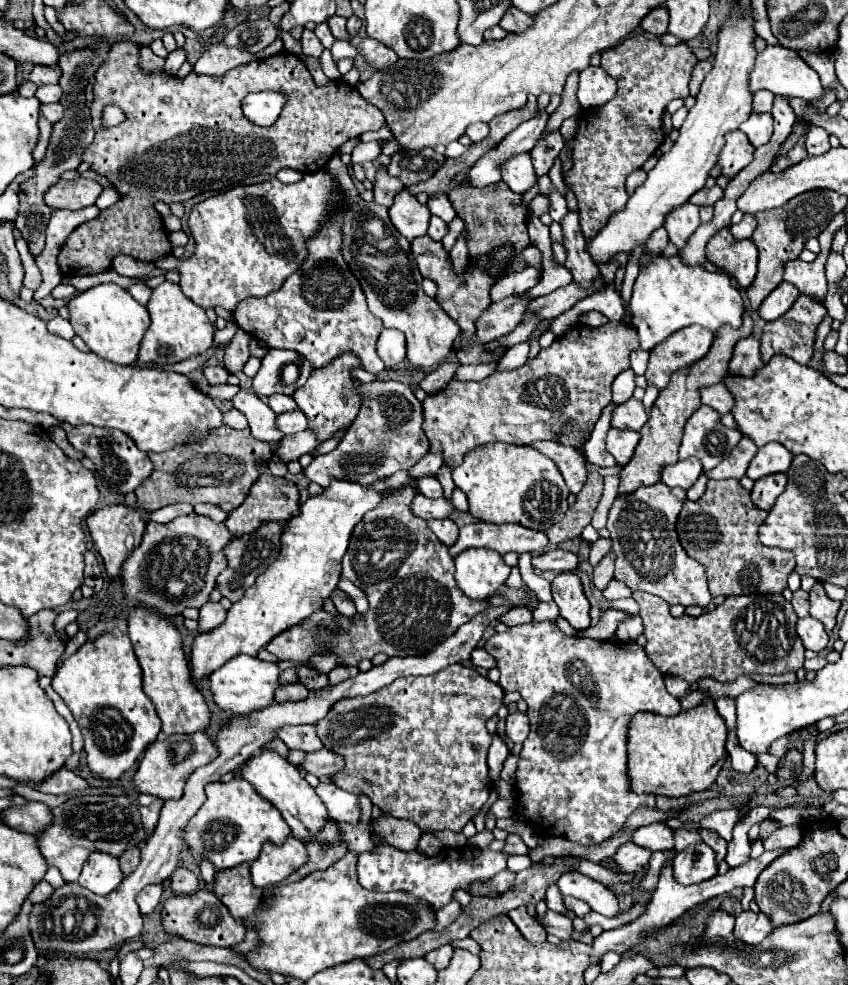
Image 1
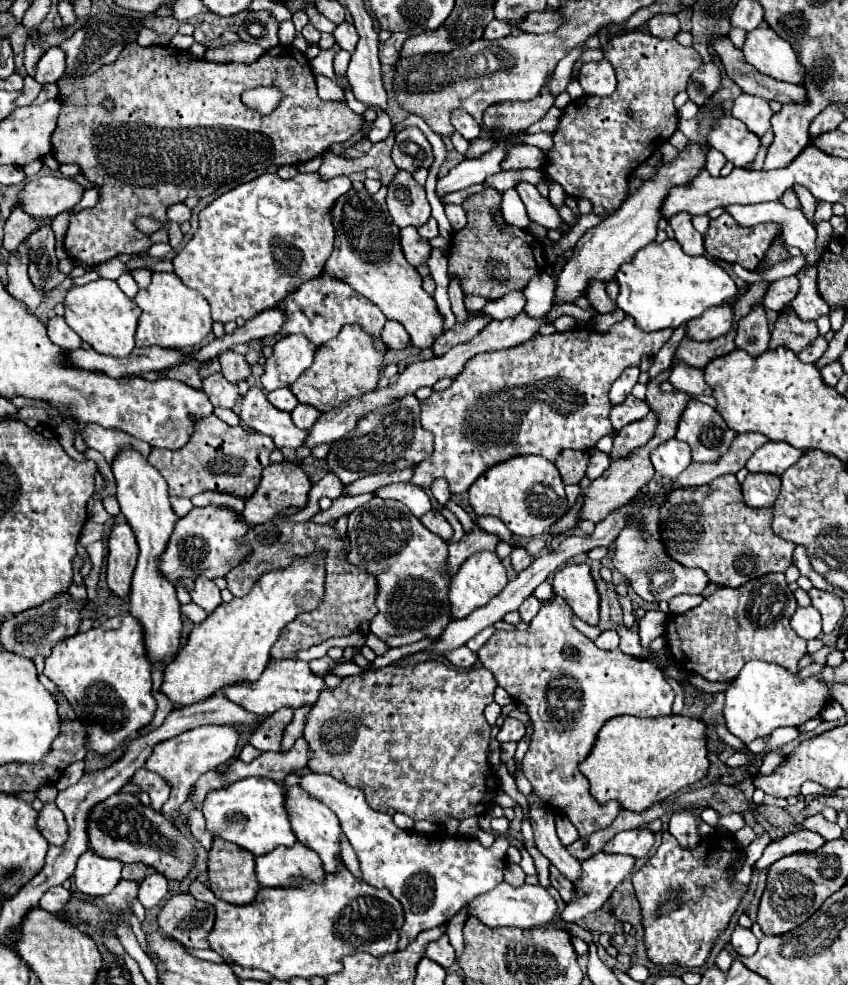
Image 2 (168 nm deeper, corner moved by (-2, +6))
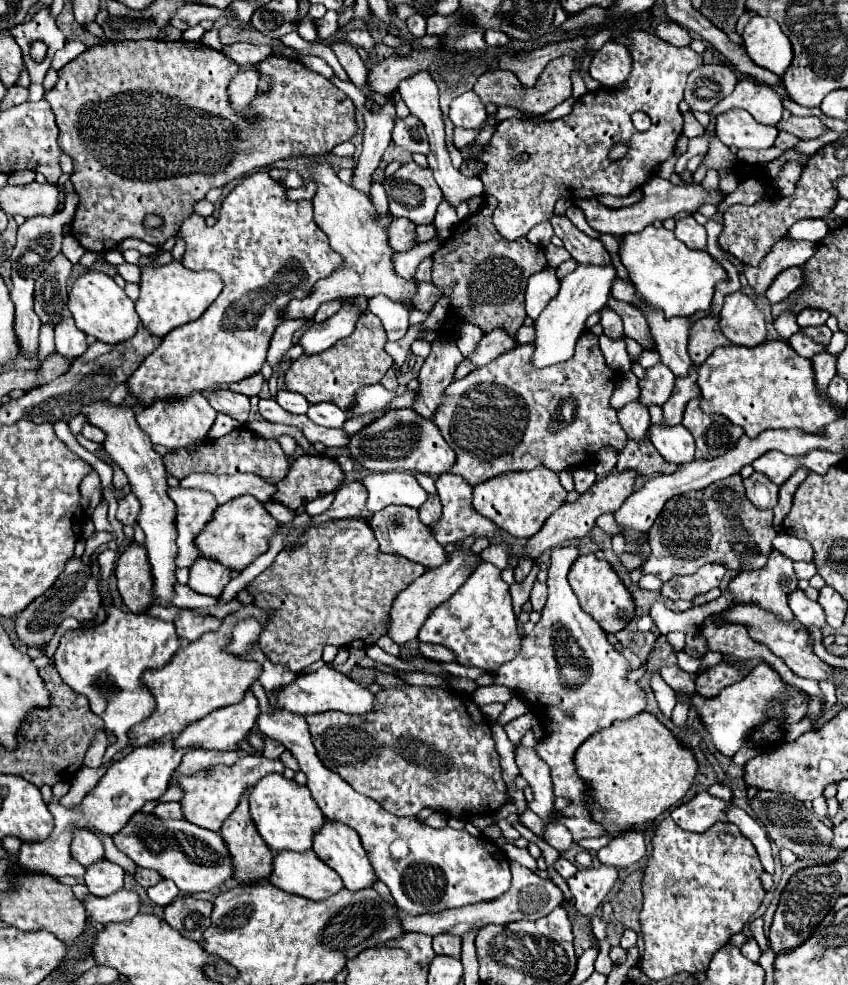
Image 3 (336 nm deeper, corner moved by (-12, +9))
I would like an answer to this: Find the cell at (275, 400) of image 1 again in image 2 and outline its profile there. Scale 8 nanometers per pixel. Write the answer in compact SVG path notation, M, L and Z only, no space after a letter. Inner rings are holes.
M284 387L278 391L270 391L268 401L280 411L294 411L294 407L298 405L298 399L294 397L294 393L290 389L284 389Z

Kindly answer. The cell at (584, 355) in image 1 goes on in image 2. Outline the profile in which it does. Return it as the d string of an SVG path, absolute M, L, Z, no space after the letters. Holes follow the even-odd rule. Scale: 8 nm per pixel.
M624 317L608 333L590 331L590 327L578 327L554 335L538 333L534 339L528 339L518 347L476 355L448 389L432 393L428 399L420 401L420 423L426 431L434 433L434 453L430 459L418 463L410 483L430 487L434 479L444 477L450 483L450 491L458 495L468 491L484 471L510 457L540 455L548 461L556 461L566 449L592 449L600 437L614 433L608 419L612 409L608 399L612 383L626 367L640 365L644 355L656 355L672 333L670 328L650 333L638 331L634 319Z

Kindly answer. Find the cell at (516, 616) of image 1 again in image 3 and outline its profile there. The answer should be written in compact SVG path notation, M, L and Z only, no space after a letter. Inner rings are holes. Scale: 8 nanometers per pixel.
M536 582L534 588L532 588L532 592L530 592L530 602L532 602L532 608L534 608L536 612L542 612L542 608L544 608L544 604L546 604L546 596L548 596L546 584Z

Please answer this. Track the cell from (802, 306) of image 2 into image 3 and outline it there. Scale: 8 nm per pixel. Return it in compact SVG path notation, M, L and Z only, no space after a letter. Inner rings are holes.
M804 308L800 314L798 314L798 324L800 326L820 326L828 320L828 312L822 312L822 310L816 310L816 308Z

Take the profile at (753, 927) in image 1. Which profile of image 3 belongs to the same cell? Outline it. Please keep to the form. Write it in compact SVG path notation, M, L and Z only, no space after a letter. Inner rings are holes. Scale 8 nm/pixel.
M748 938L746 940L746 944L740 948L740 952L748 958L748 960L752 960L752 962L758 962L758 958L760 958L760 946L758 946L758 942L754 940L754 938Z

